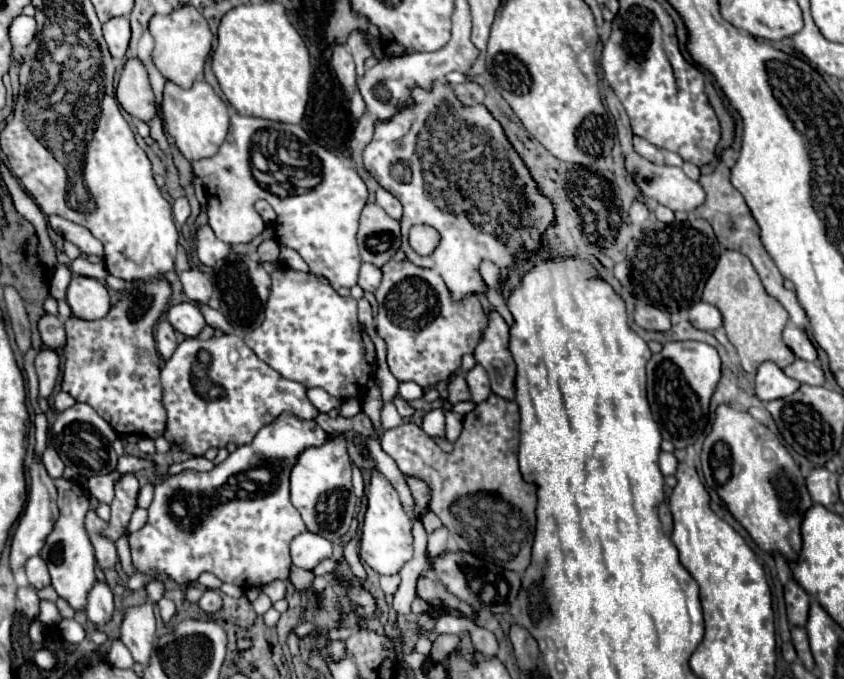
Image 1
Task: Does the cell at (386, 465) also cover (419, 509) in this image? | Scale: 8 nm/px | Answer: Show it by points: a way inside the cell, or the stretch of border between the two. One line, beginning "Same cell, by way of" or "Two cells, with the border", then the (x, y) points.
Two cells, with the border (405, 475), (406, 484), (410, 489), (414, 501), (412, 514)

